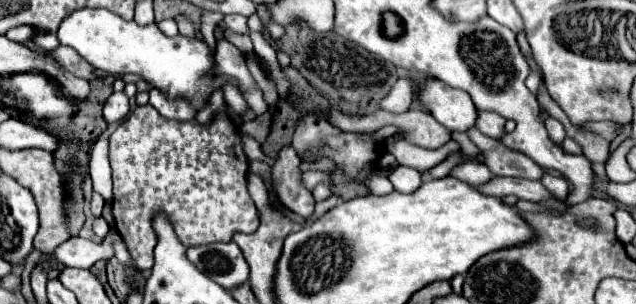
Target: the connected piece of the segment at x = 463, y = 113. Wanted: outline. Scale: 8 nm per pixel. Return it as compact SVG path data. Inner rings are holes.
M436 79L420 87L418 99L426 107L426 111L450 131L466 133L476 125L478 111L470 95L466 95L466 91L462 89L454 89Z

